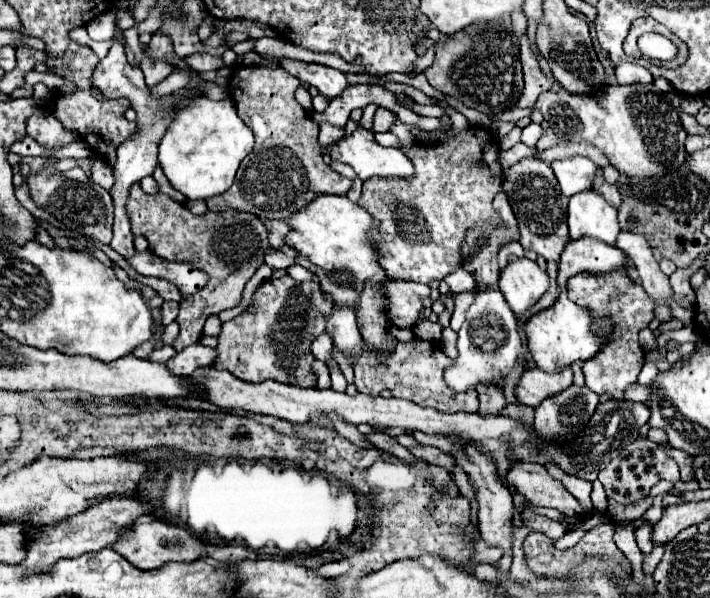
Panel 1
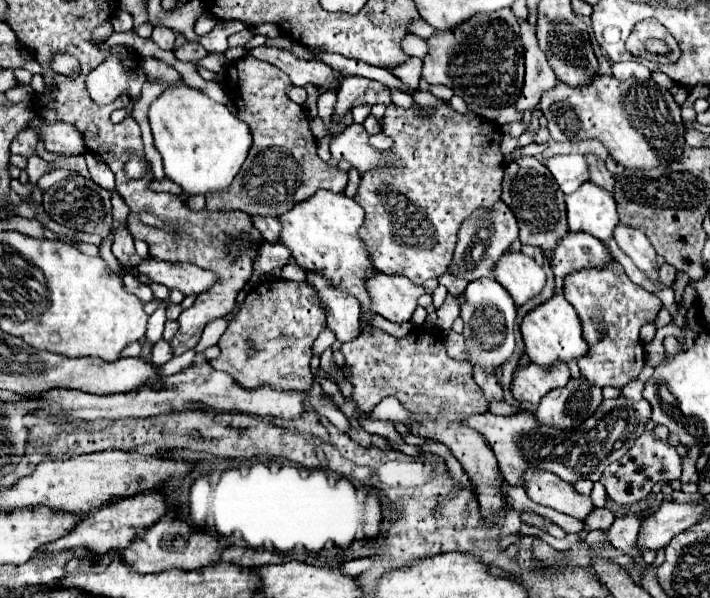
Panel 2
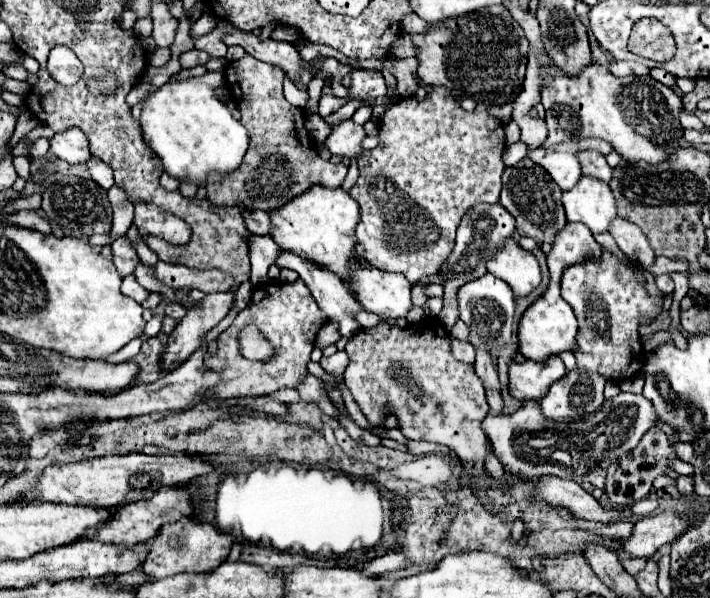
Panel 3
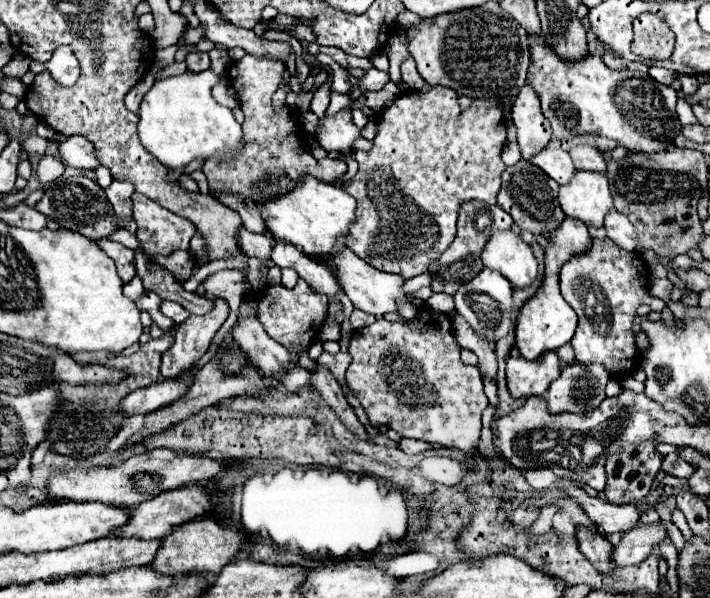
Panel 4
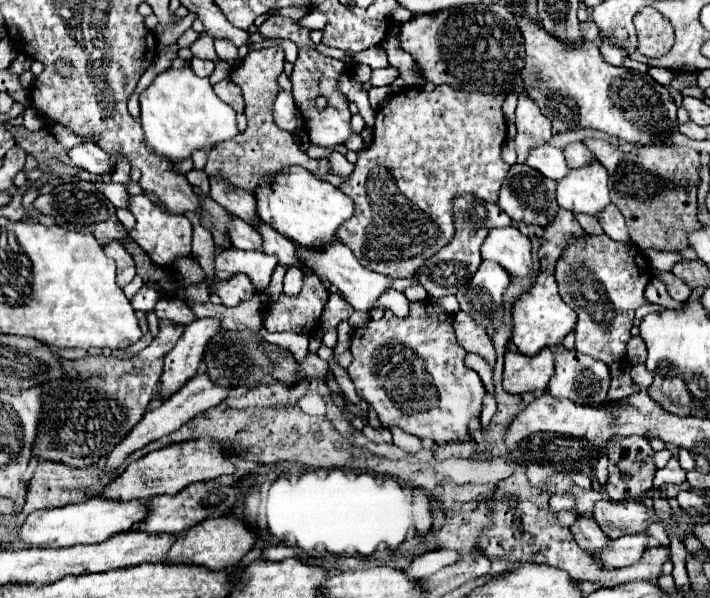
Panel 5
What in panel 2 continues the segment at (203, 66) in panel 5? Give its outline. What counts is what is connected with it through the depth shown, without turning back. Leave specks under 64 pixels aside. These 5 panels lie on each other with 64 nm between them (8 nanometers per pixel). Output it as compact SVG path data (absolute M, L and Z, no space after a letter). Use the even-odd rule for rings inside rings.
M184 42L184 46L180 46L176 50L176 58L180 62L198 62L206 56L208 52L200 46L200 44L194 44L194 42Z

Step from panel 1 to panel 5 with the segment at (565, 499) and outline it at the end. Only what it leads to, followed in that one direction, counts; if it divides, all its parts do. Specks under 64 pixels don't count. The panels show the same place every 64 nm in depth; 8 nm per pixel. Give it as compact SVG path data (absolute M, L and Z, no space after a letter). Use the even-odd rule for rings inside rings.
M600 500L594 506L594 520L600 524L604 534L610 540L616 540L626 534L648 532L650 520L662 522L654 508L646 508L642 502L610 502Z

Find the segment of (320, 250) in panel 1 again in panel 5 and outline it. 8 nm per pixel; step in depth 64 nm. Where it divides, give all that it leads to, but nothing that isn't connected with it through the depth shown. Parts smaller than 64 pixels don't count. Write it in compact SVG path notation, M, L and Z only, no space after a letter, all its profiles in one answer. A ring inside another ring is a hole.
M300 166L284 168L270 178L264 176L254 196L256 196L256 214L260 216L260 220L270 224L284 238L304 248L318 248L324 246L326 242L334 242L338 226L344 224L354 212L354 202L344 192L340 192L336 186L328 182L318 180Z

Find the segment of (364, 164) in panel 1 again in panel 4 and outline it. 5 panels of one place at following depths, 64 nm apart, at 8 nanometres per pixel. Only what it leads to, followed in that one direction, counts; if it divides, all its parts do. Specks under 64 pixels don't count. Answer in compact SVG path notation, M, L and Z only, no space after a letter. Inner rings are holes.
M342 108L334 116L324 116L318 122L320 122L320 130L316 138L324 150L352 152L352 142L360 136L360 130L354 126L348 108Z

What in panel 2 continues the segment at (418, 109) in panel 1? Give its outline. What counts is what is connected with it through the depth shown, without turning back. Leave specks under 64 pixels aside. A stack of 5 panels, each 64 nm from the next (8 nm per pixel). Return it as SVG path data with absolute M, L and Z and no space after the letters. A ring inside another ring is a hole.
M392 89L390 91L392 103L394 103L395 105L402 108L418 108L420 112L422 112L422 114L428 113L428 109L426 107L420 107L418 104L416 104L411 95L399 92L395 89Z

